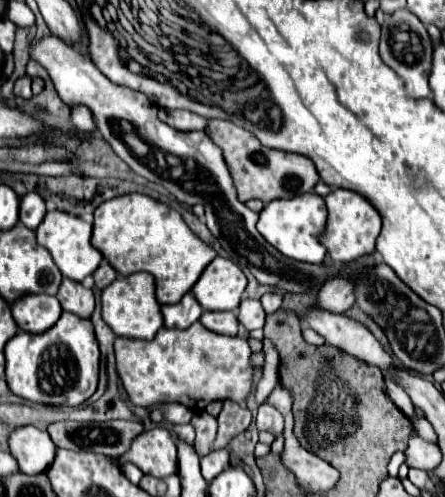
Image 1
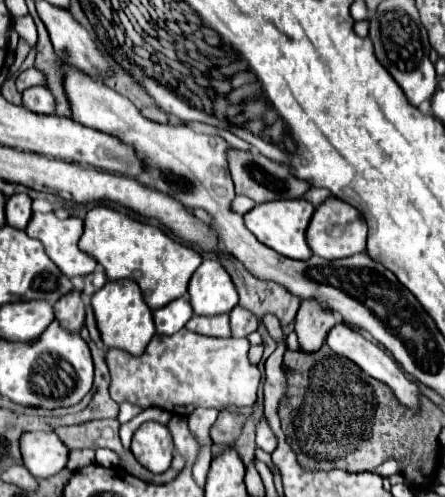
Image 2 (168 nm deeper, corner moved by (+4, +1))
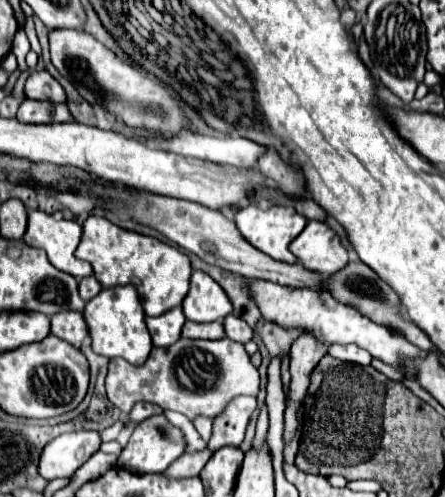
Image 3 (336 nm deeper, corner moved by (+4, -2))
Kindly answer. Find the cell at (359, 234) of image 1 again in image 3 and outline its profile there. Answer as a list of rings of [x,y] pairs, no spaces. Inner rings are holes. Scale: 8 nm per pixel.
[[[307,221],[303,233],[291,241],[289,249],[303,267],[323,275],[337,273],[349,261],[337,233],[321,221]]]

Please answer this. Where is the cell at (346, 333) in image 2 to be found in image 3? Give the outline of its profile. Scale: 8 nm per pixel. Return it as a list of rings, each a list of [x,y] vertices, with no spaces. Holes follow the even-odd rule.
[[[329,345],[329,355],[347,363],[359,363],[359,365],[371,363],[371,355],[355,345]]]

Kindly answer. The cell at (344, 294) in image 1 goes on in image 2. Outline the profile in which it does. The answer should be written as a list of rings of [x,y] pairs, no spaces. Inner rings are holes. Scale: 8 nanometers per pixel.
[[[303,300],[295,318],[295,332],[301,350],[315,352],[323,346],[327,332],[337,324],[337,316],[319,300]]]

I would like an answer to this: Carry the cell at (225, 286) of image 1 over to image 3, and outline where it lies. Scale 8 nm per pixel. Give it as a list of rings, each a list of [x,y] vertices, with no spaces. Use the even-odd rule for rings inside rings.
[[[193,271],[191,289],[183,299],[183,313],[195,323],[223,321],[231,313],[231,301],[207,273]]]

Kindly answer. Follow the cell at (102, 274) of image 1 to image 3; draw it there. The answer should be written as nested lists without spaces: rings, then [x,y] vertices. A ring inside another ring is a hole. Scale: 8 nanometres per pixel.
[[[85,277],[79,281],[79,293],[81,293],[83,301],[93,299],[99,291],[101,291],[101,285],[95,281],[95,277]]]

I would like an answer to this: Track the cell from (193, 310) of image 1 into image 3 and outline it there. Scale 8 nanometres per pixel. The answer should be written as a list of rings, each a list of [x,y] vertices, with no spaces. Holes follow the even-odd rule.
[[[175,307],[175,309],[171,309],[171,311],[167,311],[167,313],[159,315],[159,317],[147,317],[145,319],[155,347],[173,345],[179,339],[181,327],[183,327],[185,321],[187,319],[185,319],[181,307]]]

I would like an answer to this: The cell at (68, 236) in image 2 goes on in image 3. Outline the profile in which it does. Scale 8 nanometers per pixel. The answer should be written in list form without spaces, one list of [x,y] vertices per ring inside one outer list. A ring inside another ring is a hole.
[[[31,211],[23,241],[31,247],[45,249],[49,263],[77,279],[93,273],[87,261],[79,261],[73,253],[81,239],[81,225],[75,221],[57,221],[43,211]]]

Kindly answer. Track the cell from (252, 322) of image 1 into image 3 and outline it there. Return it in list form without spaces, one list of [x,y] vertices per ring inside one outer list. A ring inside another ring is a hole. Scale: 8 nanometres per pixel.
[[[227,315],[225,321],[223,321],[223,327],[225,327],[225,335],[237,343],[247,343],[251,341],[253,337],[253,331],[251,327],[245,323],[245,321],[239,321],[239,317],[233,317],[233,315]]]

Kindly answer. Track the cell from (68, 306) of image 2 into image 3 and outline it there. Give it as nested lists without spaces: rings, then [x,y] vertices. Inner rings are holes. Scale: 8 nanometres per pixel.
[[[63,311],[51,317],[51,333],[79,349],[87,335],[87,325],[79,311]]]

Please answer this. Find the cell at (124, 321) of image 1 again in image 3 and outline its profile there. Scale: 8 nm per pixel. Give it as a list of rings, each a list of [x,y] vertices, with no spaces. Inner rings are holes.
[[[121,285],[111,289],[101,289],[99,295],[95,295],[91,301],[87,301],[83,309],[83,317],[89,327],[91,335],[91,347],[97,355],[115,359],[121,357],[129,361],[131,365],[141,365],[147,361],[151,351],[151,337],[145,327],[145,313],[139,301],[139,295],[135,293],[133,285]]]

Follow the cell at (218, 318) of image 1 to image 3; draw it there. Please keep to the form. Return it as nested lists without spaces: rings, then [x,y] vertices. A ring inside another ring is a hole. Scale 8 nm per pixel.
[[[187,321],[183,325],[181,337],[187,337],[187,339],[223,339],[225,331],[223,331],[223,325],[219,321],[213,321],[213,323]]]

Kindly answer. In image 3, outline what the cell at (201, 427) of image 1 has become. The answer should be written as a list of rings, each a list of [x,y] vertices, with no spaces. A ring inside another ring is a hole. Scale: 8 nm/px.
[[[255,397],[231,399],[231,403],[227,403],[227,409],[223,409],[213,419],[213,433],[209,439],[209,449],[217,451],[225,445],[237,447],[245,437],[245,427],[255,409],[257,409]]]

